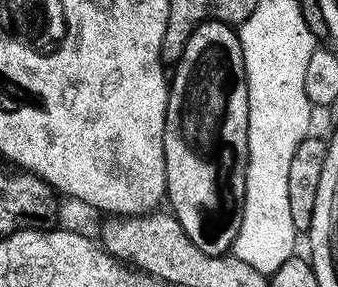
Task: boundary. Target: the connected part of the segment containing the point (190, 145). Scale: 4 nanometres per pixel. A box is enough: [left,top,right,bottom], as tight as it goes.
[163,21,249,257]

